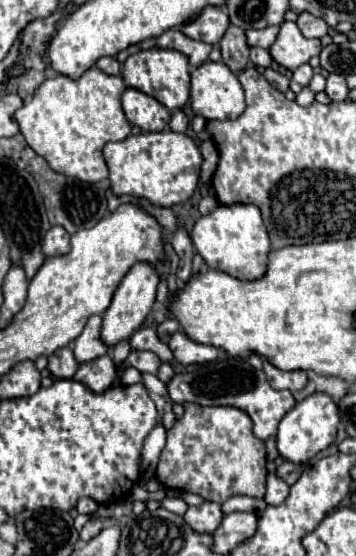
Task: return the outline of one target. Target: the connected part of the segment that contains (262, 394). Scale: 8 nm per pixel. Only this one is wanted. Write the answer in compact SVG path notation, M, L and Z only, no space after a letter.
M227 358L211 364L203 364L193 372L181 372L167 384L173 402L197 402L199 406L235 406L249 414L255 424L255 436L267 440L277 434L279 420L295 406L295 398L289 390L273 390L263 370L255 370L243 358Z

